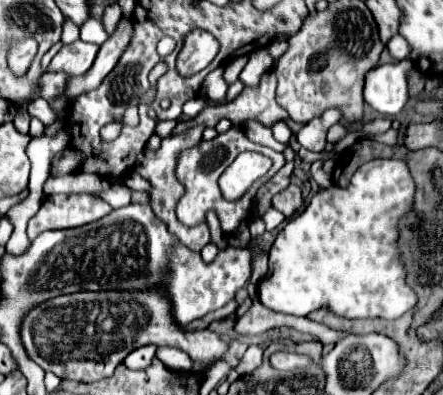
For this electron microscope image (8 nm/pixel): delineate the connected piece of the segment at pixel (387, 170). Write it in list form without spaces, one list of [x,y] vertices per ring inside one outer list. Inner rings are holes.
[[[373,159],[373,161],[367,161],[363,163],[355,175],[351,177],[351,183],[349,187],[329,187],[329,189],[321,189],[317,195],[313,195],[313,199],[309,201],[307,209],[297,215],[295,219],[291,219],[285,229],[279,231],[271,251],[269,251],[269,271],[267,275],[263,277],[263,281],[259,283],[259,301],[273,309],[273,311],[279,311],[279,313],[287,313],[287,315],[295,315],[295,317],[303,317],[303,315],[309,315],[311,311],[317,311],[317,309],[331,309],[335,315],[339,317],[345,317],[345,319],[399,319],[403,317],[407,311],[415,309],[415,303],[417,303],[417,295],[415,291],[407,285],[407,269],[403,267],[403,261],[401,261],[401,255],[399,255],[399,223],[405,215],[413,213],[413,205],[415,205],[415,179],[411,179],[411,171],[407,167],[405,161],[399,161],[399,159]]]

